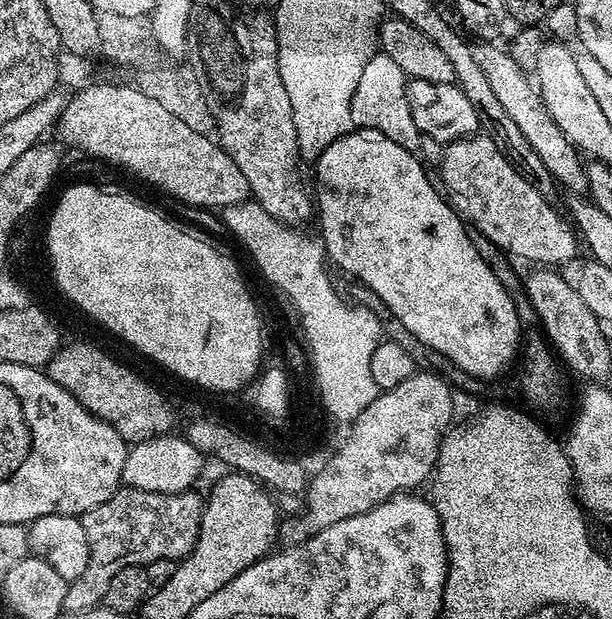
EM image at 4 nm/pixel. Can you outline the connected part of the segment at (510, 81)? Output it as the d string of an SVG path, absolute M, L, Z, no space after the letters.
M476 42L472 44L474 62L486 73L486 79L490 81L490 90L498 98L498 102L506 110L506 115L518 126L522 138L530 142L530 150L542 158L542 166L550 170L552 177L556 179L561 189L569 188L572 194L584 194L588 191L588 182L584 173L585 161L581 153L562 134L558 122L550 118L550 110L546 110L546 102L542 102L540 90L536 87L533 77L513 58L507 47L499 48L496 42Z

